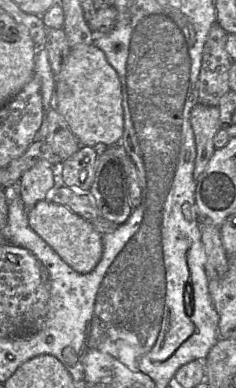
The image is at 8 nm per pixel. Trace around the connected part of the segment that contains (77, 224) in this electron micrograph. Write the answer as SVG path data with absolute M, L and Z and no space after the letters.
M43 200L28 208L28 222L36 232L73 270L90 273L100 262L103 253L102 234L92 224L67 207Z

